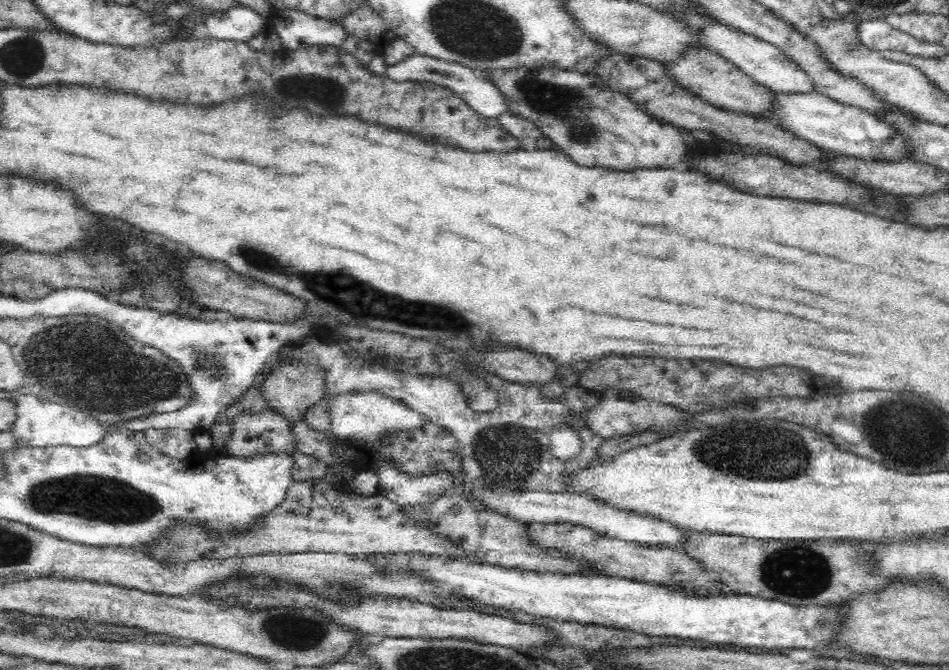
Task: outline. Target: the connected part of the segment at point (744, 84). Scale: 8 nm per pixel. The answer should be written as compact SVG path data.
M692 46L690 50L686 50L686 54L680 60L664 63L682 87L686 87L688 91L702 97L716 108L766 119L774 114L775 92L762 84L758 84L734 63L706 47L695 48Z

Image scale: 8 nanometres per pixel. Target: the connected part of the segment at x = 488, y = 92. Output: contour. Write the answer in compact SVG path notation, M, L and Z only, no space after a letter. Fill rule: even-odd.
M414 54L410 58L398 62L398 64L388 66L385 74L399 84L404 81L422 81L448 87L460 95L470 108L473 108L478 114L486 118L498 119L501 114L508 111L506 97L496 84L492 83L490 79L483 77L479 71L466 68L460 64Z

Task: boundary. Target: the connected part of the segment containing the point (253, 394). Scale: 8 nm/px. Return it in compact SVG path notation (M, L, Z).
M275 357L267 360L264 368L256 375L254 384L246 392L238 395L229 405L225 406L222 418L227 421L234 421L237 417L244 415L259 414L262 410L274 410L274 407L268 403L268 399L262 395L263 383L267 380L266 375L272 375L275 372L275 364L272 364Z

